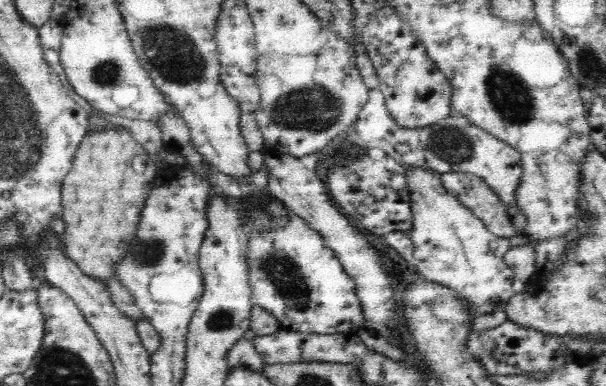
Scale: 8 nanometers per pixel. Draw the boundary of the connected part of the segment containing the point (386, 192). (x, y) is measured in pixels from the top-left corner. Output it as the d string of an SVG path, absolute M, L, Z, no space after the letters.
M368 155L355 158L347 167L337 168L329 175L331 197L343 205L343 211L375 235L409 232L413 227L413 210L407 187L407 166L385 155L380 160Z

